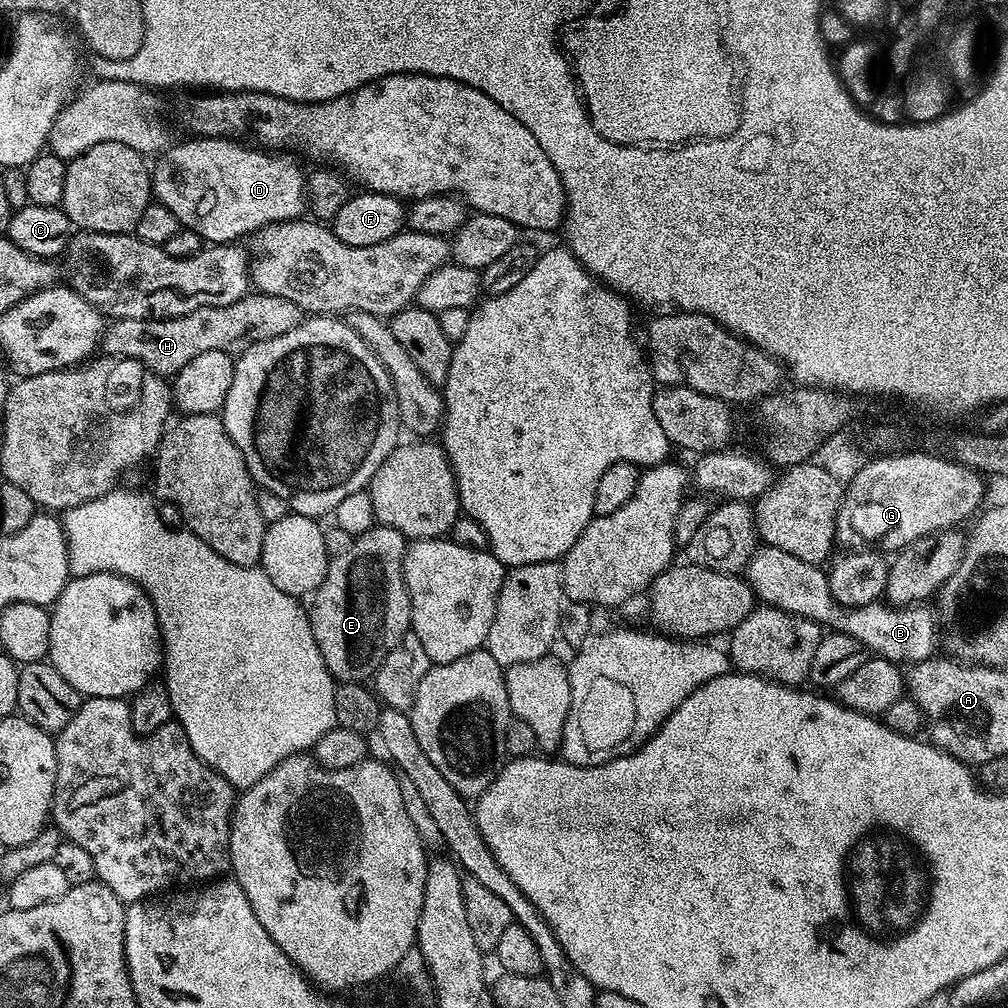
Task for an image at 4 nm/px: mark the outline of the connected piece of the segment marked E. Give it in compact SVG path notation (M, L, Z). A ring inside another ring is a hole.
M373 526L373 528L366 530L362 535L355 537L349 544L352 544L349 548L342 549L337 556L335 553L329 559L326 578L322 582L319 590L311 597L310 603L312 603L312 608L310 604L308 621L312 627L314 638L318 642L318 650L326 662L326 670L332 675L333 681L339 682L340 684L364 684L375 677L382 658L386 658L386 654L390 654L390 650L394 650L394 646L398 646L398 642L402 642L402 638L412 627L412 603L408 597L408 587L404 581L404 549L406 547L406 541L402 534L398 534L398 530L383 526Z

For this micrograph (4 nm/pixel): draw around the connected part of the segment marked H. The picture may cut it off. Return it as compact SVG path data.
M253 291L238 302L230 302L230 306L202 306L169 320L113 319L102 337L102 348L107 355L134 358L157 376L172 378L186 362L198 358L198 354L206 354L206 350L239 354L258 342L294 330L301 319L301 310L294 302Z

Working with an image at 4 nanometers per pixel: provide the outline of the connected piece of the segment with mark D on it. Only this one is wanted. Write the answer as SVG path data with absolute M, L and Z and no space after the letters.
M223 136L187 139L181 144L173 143L165 148L155 161L157 164L151 165L152 194L155 203L166 206L166 210L170 210L174 218L178 218L181 228L188 228L194 234L198 234L201 241L209 245L240 242L243 236L251 237L268 224L277 224L283 220L299 220L305 215L306 172L305 169L300 169L301 161L295 155L265 150L259 146L249 146L247 143L240 144L244 142Z

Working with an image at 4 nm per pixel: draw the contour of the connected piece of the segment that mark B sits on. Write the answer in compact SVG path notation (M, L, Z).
M771 549L772 555L772 600L771 607L786 610L795 616L823 626L825 629L850 634L866 646L872 656L881 656L901 666L911 666L923 660L933 659L936 652L937 613L923 603L893 606L877 602L857 608L843 608L834 600L828 585L828 572L819 564L802 562L786 550Z

